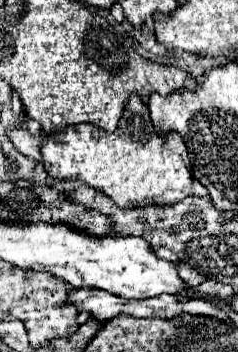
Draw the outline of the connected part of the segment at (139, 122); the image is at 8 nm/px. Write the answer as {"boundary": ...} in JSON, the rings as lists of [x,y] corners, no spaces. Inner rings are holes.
{"boundary":[[[131,95],[119,127],[113,133],[101,131],[89,123],[73,125],[45,137],[41,143],[43,165],[51,177],[73,181],[79,179],[85,185],[105,193],[113,203],[121,207],[135,205],[175,205],[185,197],[205,197],[207,189],[193,179],[187,147],[177,133],[161,137],[155,133],[147,105]]]}

